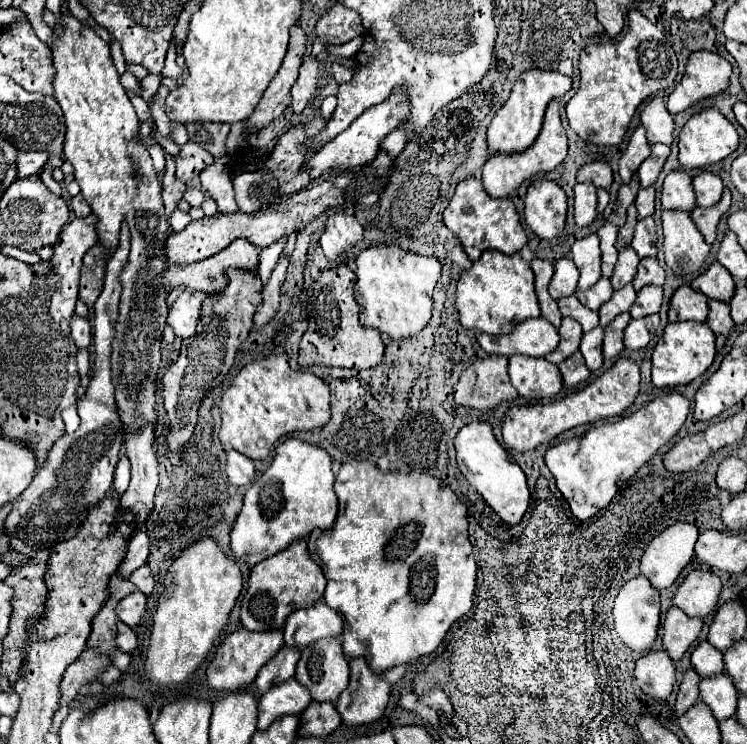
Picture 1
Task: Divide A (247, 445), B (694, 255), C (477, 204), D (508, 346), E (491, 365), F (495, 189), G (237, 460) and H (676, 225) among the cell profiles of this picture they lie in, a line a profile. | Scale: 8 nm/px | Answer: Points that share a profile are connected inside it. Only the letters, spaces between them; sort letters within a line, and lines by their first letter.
A
B H
C
D
E
F
G

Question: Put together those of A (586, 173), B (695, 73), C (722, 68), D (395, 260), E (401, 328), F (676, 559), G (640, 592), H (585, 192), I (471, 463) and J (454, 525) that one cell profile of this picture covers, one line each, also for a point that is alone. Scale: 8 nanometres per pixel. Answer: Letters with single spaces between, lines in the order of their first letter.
A
B C
D E
F
G
H
I
J

